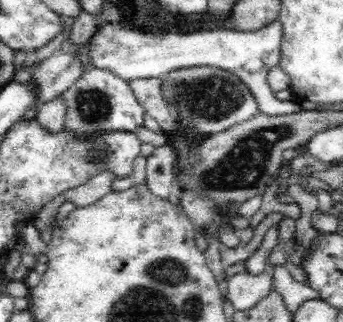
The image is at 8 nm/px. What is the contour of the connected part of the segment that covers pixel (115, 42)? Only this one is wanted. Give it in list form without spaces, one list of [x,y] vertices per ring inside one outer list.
[[[280,21],[257,31],[240,32],[232,29],[193,30],[188,33],[168,33],[148,35],[136,29],[126,29],[120,22],[100,22],[88,43],[88,62],[93,68],[112,71],[126,82],[145,78],[161,78],[165,73],[184,67],[218,67],[234,73],[254,94],[258,102],[258,112],[275,117],[296,114],[302,111],[316,111],[316,105],[298,103],[293,100],[280,101],[270,89],[266,74],[270,68],[278,65],[280,58]]]

